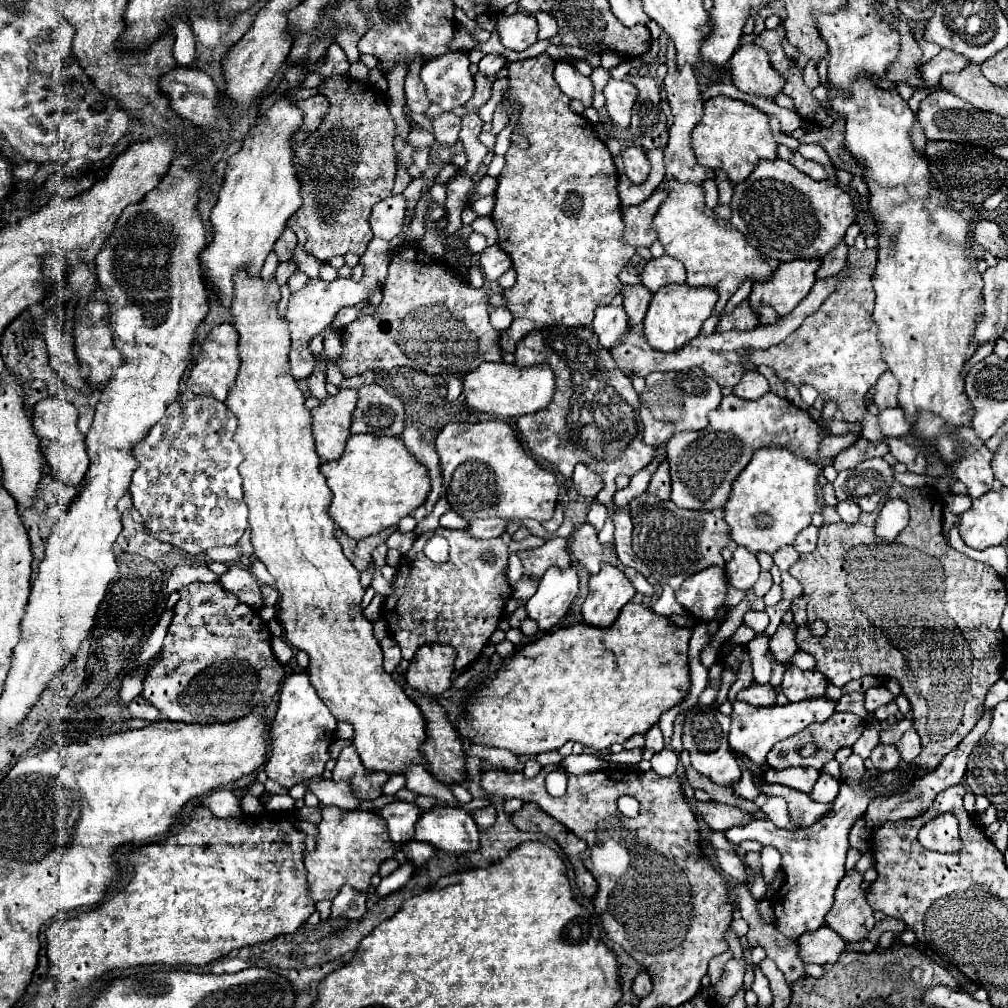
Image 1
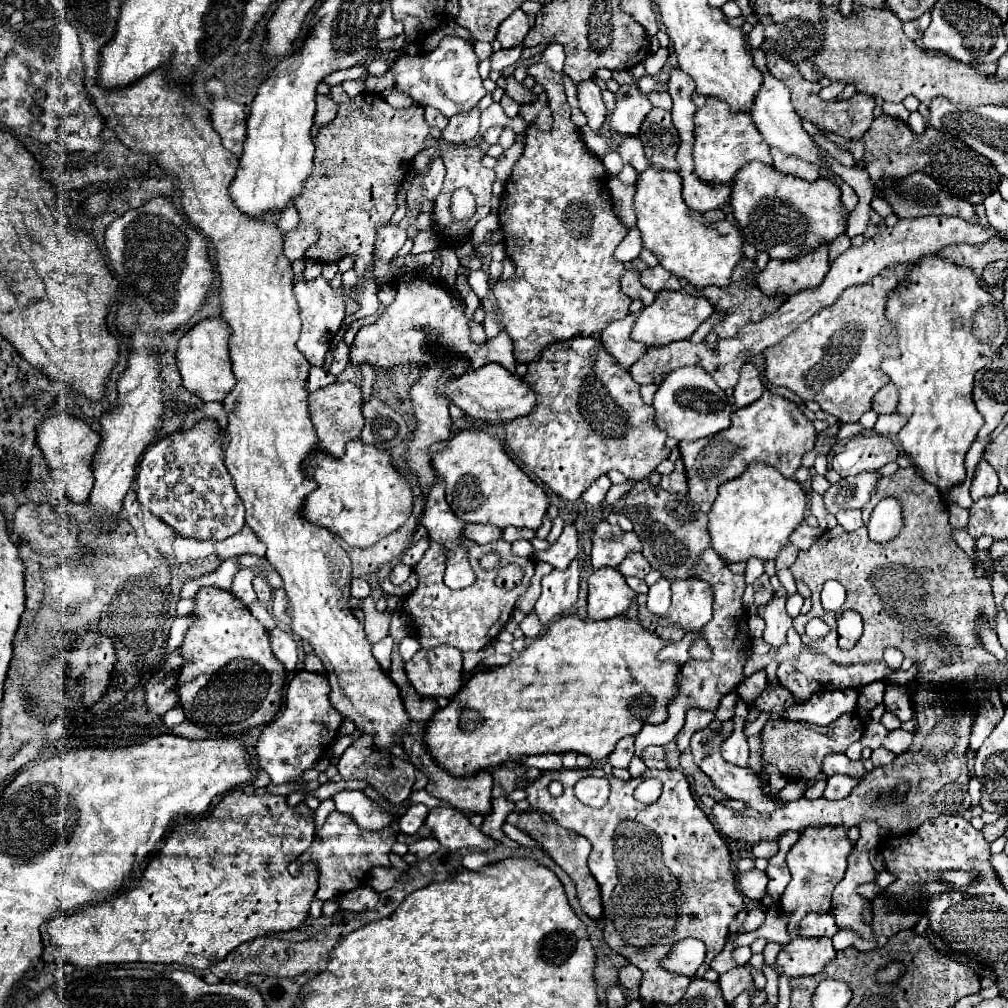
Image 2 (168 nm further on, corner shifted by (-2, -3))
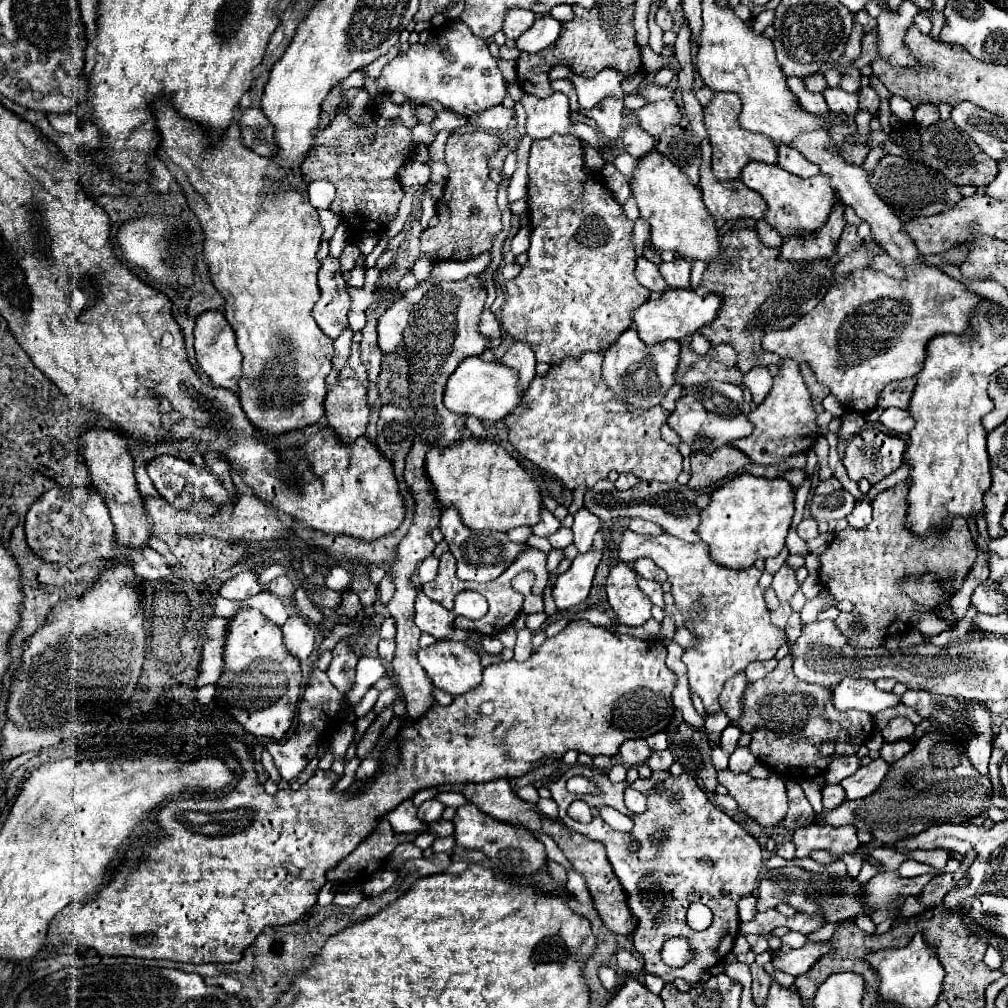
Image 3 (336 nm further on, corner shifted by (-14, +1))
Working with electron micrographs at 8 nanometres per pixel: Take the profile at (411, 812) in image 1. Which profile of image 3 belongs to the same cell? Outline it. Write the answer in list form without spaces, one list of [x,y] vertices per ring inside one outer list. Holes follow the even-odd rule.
[[[437,798],[425,800],[425,802],[419,806],[419,818],[421,818],[423,822],[429,822],[429,824],[431,824],[431,822],[435,822],[435,820],[441,818],[443,810],[445,810],[445,806],[443,806]]]

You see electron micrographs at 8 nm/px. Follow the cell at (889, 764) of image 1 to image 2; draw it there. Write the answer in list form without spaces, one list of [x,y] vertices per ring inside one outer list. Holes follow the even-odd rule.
[[[877,748],[877,750],[873,750],[873,754],[871,754],[871,762],[873,762],[875,766],[887,766],[887,764],[891,764],[893,760],[895,760],[895,754],[889,752],[889,750],[885,750],[885,748]]]

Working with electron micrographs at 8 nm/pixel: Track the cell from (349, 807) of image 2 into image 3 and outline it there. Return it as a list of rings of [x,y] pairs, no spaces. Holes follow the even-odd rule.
[[[405,800],[401,802],[395,810],[391,810],[387,816],[389,824],[393,826],[395,832],[427,832],[429,830],[429,824],[427,822],[421,822],[417,818],[417,808],[413,804],[413,800]]]

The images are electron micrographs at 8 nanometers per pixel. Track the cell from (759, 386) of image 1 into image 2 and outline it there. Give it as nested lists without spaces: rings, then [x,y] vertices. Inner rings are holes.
[[[747,362],[743,368],[741,368],[741,376],[739,376],[739,382],[733,390],[733,398],[735,398],[735,406],[737,408],[743,408],[743,406],[749,406],[751,402],[759,400],[763,394],[763,382],[761,382],[761,374],[757,370],[755,364]]]

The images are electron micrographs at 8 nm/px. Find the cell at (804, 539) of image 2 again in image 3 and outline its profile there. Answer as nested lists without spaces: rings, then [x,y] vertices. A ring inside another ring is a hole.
[[[807,518],[803,520],[799,526],[797,526],[797,534],[803,538],[803,540],[811,540],[815,536],[819,536],[819,530],[817,530],[817,522]]]

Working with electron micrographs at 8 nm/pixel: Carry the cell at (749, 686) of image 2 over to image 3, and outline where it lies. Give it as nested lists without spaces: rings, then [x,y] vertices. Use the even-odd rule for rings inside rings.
[[[775,658],[765,660],[765,662],[759,662],[759,660],[757,660],[757,662],[751,662],[751,664],[745,668],[745,674],[747,674],[749,682],[755,682],[755,680],[767,676],[767,672],[771,672],[775,666],[777,666],[777,660],[775,660]]]

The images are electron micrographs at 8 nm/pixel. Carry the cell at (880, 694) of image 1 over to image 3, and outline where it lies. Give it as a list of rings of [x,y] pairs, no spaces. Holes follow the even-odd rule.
[[[907,690],[903,694],[903,704],[911,706],[921,718],[935,720],[935,724],[939,728],[947,728],[947,730],[953,730],[953,732],[961,734],[967,756],[971,758],[971,764],[983,776],[989,774],[987,766],[989,766],[989,758],[991,758],[991,750],[993,750],[993,718],[991,718],[991,712],[987,708],[983,708],[975,700],[965,700],[965,698],[955,698],[955,696],[941,696],[941,694],[935,696],[935,694],[925,692],[925,690]]]

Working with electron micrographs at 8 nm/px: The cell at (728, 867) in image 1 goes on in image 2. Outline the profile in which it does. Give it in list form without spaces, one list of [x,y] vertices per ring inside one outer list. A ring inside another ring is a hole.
[[[753,868],[749,872],[739,872],[737,880],[739,880],[739,888],[741,888],[743,896],[747,896],[751,900],[757,900],[757,902],[765,896],[767,882],[769,882],[765,872],[759,872],[757,868]]]

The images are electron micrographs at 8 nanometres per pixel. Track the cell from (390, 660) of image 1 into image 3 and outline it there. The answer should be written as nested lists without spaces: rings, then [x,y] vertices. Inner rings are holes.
[[[381,640],[379,644],[379,658],[383,662],[391,662],[395,656],[395,640]]]

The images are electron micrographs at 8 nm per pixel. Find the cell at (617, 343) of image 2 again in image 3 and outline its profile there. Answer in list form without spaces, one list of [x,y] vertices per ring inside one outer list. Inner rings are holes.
[[[629,328],[619,336],[619,340],[605,352],[603,360],[603,382],[605,386],[623,402],[637,408],[653,408],[661,404],[669,388],[675,384],[675,370],[679,364],[681,344],[677,340],[667,340],[663,344],[647,346],[639,340],[637,332]]]

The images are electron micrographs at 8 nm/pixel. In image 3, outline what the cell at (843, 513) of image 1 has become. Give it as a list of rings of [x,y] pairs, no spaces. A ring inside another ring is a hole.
[[[859,500],[853,508],[853,512],[847,516],[849,526],[853,528],[865,528],[871,522],[871,504],[867,500]]]

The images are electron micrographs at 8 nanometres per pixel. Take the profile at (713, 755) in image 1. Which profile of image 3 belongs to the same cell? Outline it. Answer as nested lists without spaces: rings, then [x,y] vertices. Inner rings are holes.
[[[721,770],[719,782],[737,800],[739,810],[761,826],[777,826],[785,818],[787,788],[777,774],[771,774],[765,780],[757,780],[749,774]]]

